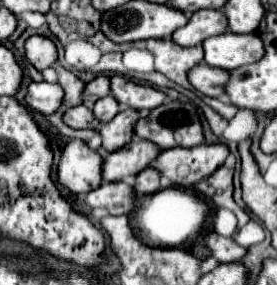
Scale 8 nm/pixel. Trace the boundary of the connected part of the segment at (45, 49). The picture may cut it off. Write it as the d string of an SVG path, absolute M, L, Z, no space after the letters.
M40 35L28 37L26 43L24 43L24 51L26 51L26 59L38 71L44 71L46 67L52 67L56 63L56 57L58 57L56 45L50 39L40 37Z

